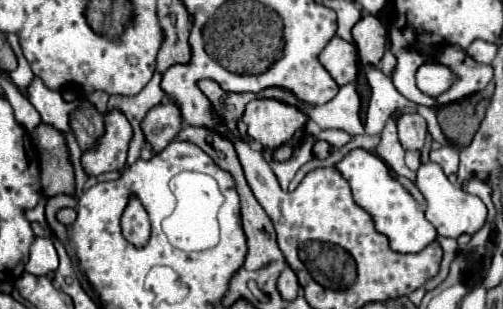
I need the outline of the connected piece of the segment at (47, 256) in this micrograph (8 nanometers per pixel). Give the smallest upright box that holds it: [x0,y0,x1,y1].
[25,237,59,275]

